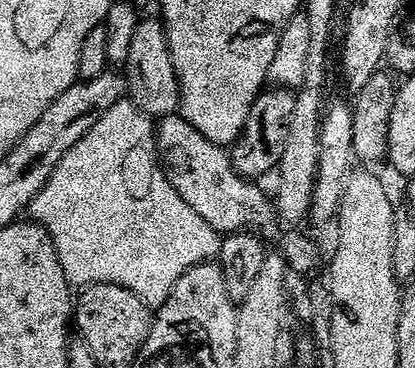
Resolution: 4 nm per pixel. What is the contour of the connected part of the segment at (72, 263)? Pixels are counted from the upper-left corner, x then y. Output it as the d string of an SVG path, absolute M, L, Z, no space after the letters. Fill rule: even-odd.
M129 101L108 109L108 113L96 121L92 133L66 154L46 188L30 204L28 215L49 231L60 265L75 288L85 289L95 283L120 285L136 293L151 309L165 305L176 281L180 281L188 269L217 260L222 253L223 236L170 184L160 162L155 120Z

